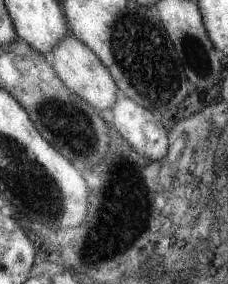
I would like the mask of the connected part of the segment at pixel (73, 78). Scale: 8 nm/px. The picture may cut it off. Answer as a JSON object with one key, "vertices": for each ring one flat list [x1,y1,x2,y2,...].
{"vertices":[[73,35,59,40,51,52,53,70,57,72,62,83,65,83,70,91,81,96,86,103,90,103,92,107,98,108,100,111,110,111,116,101,117,84,109,69,98,59,98,56,94,55,94,52,90,51,86,44]]}

